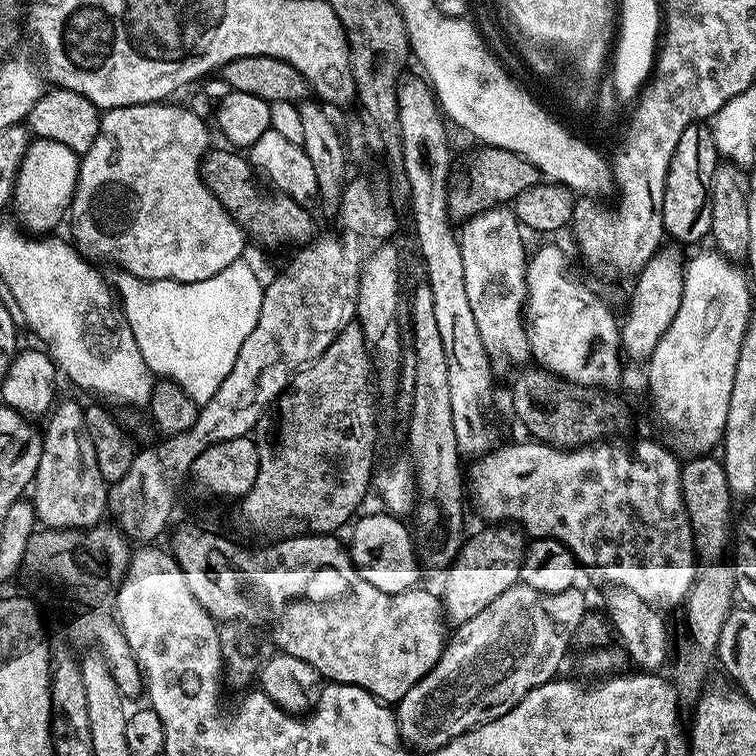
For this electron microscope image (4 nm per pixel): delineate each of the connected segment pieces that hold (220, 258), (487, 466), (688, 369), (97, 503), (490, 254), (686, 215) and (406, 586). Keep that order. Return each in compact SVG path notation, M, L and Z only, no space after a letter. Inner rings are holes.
M154 102L135 104L125 108L110 108L101 115L100 132L80 161L80 173L76 179L76 193L72 195L70 209L73 236L71 239L81 256L90 260L94 259L94 256L98 256L108 262L118 264L117 267L140 280L162 280L172 277L180 283L189 284L190 282L205 281L206 278L213 277L214 274L220 273L233 262L241 259L244 254L242 252L246 248L246 236L239 221L225 209L202 179L200 165L211 147L207 121L196 116L188 106L176 106L172 103Z
M644 440L636 446L636 458L620 444L610 442L597 442L593 445L581 445L574 449L556 448L551 444L543 444L540 441L527 441L528 444L504 444L501 443L485 456L479 457L472 469L467 469L466 484L470 491L470 500L476 503L476 508L488 519L488 522L511 522L519 526L527 534L529 539L556 540L564 544L576 557L577 563L583 567L592 566L591 576L605 585L624 588L637 594L638 598L646 602L649 607L658 610L672 608L687 599L689 590L692 589L698 577L698 557L693 542L693 532L690 526L689 516L686 514L685 502L680 490L680 469L682 467L679 457L665 444L662 445L652 440Z
M709 250L709 252L700 252L692 261L684 264L684 289L682 290L682 300L678 306L678 314L674 314L674 322L662 334L658 346L654 346L654 354L646 361L648 368L648 396L652 399L652 408L656 411L656 416L672 431L671 447L677 453L685 457L702 456L713 451L712 447L719 445L724 438L724 427L726 426L726 410L730 410L730 390L734 390L734 370L738 370L738 354L742 348L742 338L750 326L750 312L752 310L752 292L748 289L749 277L746 275L743 267L737 266L733 261L722 253Z
M72 400L66 401L65 404L57 403L47 417L46 423L48 423L48 432L46 428L43 433L42 458L34 481L35 503L40 506L42 504L64 504L60 512L64 515L63 523L70 528L83 528L89 521L99 521L103 517L100 515L106 512L109 485L104 483L102 474L98 470L98 458L94 458L94 446L90 446L90 434L86 434L84 408L76 405Z
M508 206L485 208L483 212L469 216L458 228L462 270L466 274L466 299L470 302L470 310L474 310L482 346L486 346L489 360L497 365L520 364L531 357L522 315L528 299L523 235L515 211Z
M704 122L686 126L686 130L682 130L682 138L678 138L678 146L670 162L670 170L666 174L662 206L664 231L680 244L696 244L703 236L705 239L709 235L708 195L717 163L718 153L711 127Z
M379 510L373 516L363 516L355 521L357 524L352 532L352 548L350 547L352 563L356 565L362 578L366 578L370 586L378 586L378 590L391 596L417 587L421 583L422 561L414 536L412 540L407 526L404 525L405 521L384 510Z

